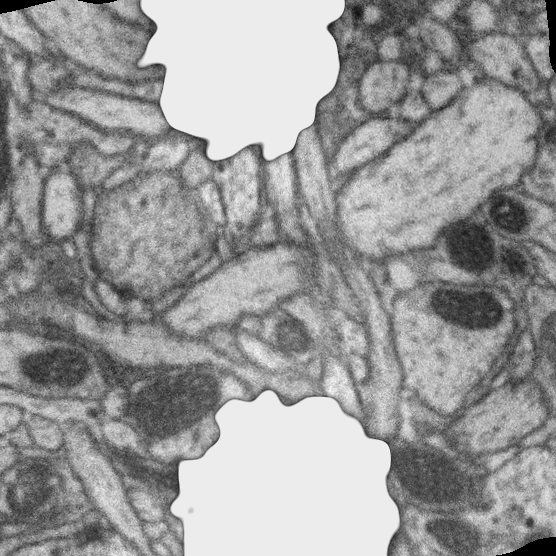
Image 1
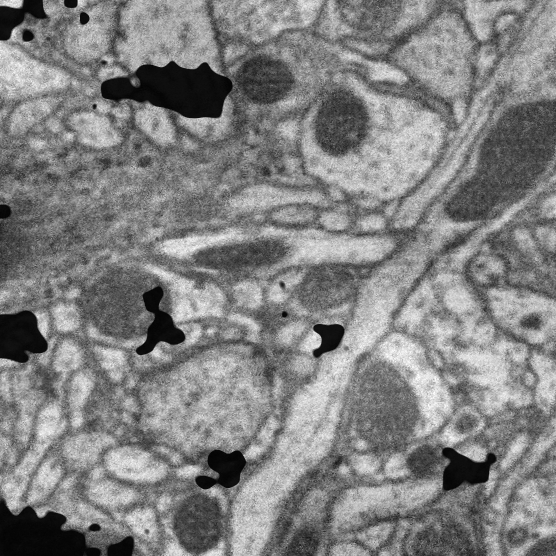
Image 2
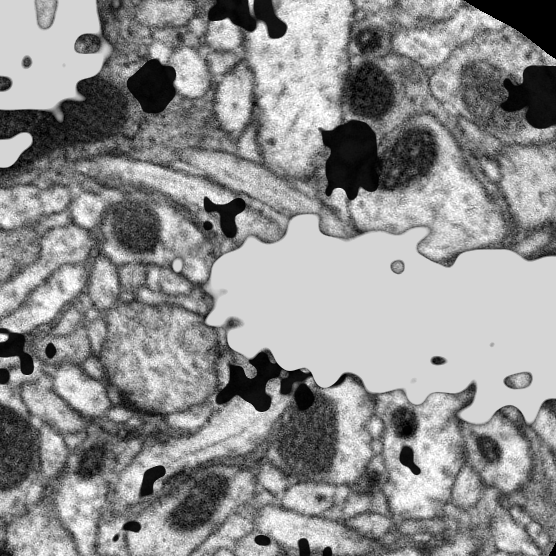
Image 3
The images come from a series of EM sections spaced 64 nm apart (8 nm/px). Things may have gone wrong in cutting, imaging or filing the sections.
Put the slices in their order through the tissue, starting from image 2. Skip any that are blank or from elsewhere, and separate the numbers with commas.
2, 3, 1

